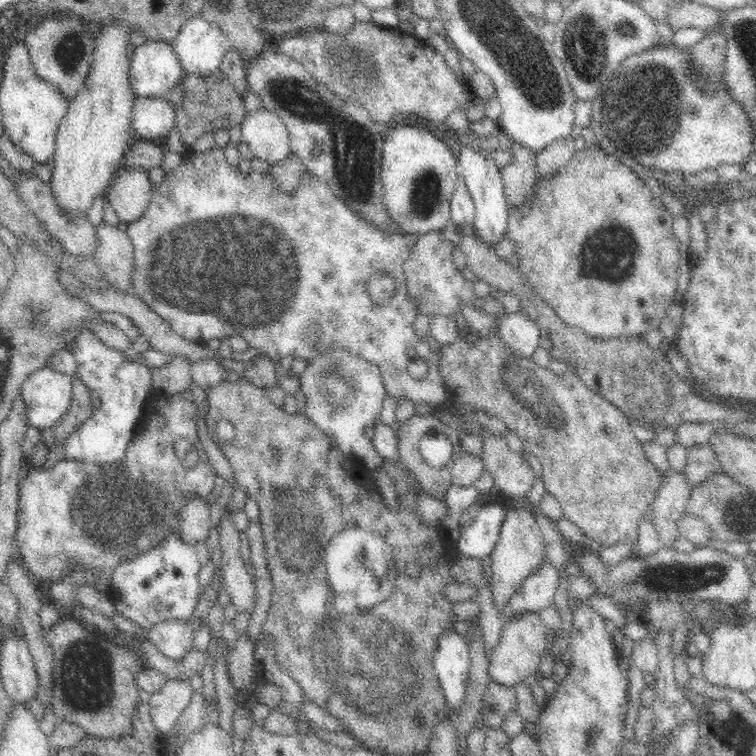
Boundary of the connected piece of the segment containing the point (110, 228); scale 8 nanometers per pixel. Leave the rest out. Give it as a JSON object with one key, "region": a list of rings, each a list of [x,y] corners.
{"region":[[[104,221],[95,226],[93,256],[100,274],[110,285],[132,291],[130,277],[133,273],[133,252],[127,234],[118,225]]]}

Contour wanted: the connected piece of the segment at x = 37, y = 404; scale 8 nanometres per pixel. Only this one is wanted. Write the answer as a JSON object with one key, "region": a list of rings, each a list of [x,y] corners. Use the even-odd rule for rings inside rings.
{"region":[[[51,366],[34,372],[20,386],[24,421],[32,429],[45,430],[66,414],[72,398],[72,380]]]}

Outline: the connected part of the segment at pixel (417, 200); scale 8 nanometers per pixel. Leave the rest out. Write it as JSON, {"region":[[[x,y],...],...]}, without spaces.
{"region":[[[400,126],[386,132],[381,167],[384,203],[390,215],[410,235],[440,232],[451,218],[451,199],[460,174],[454,152],[440,137],[424,128]]]}

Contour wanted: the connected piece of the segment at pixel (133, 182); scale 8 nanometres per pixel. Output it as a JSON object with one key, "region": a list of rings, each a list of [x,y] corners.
{"region":[[[122,167],[104,192],[120,221],[136,222],[152,202],[150,170],[144,167]]]}

